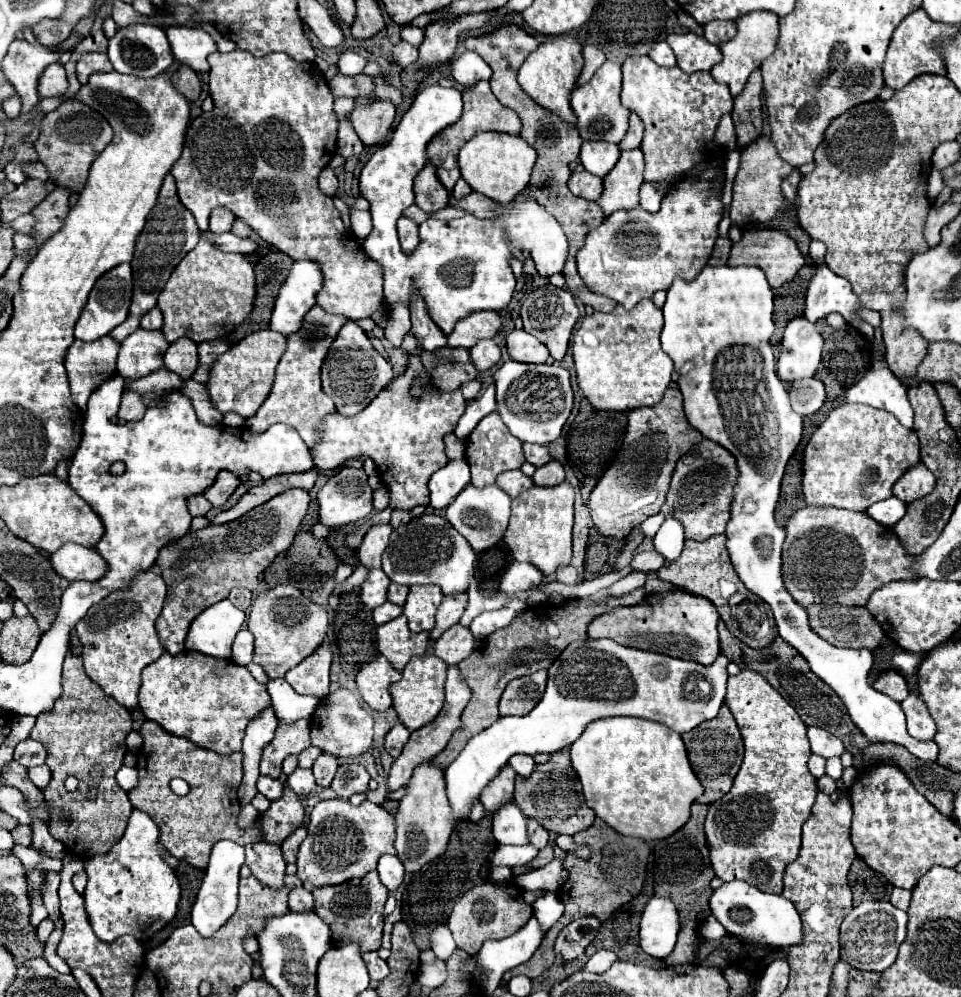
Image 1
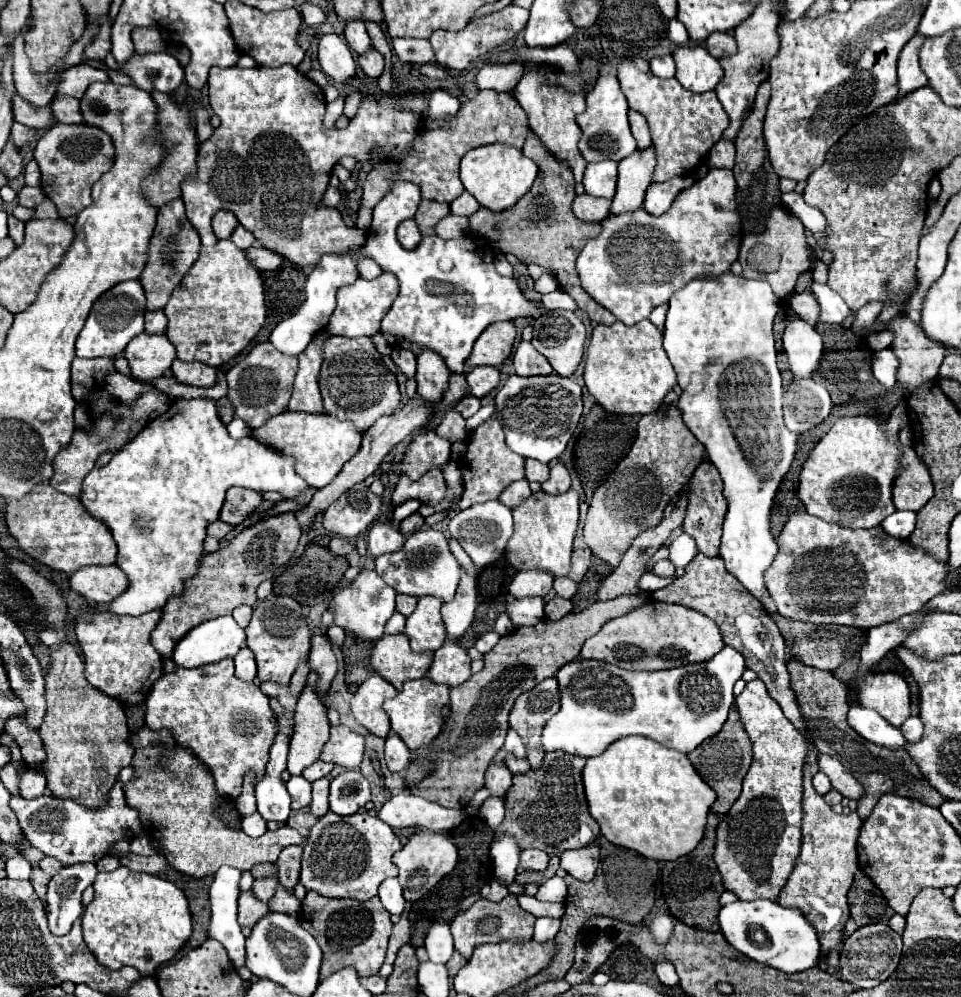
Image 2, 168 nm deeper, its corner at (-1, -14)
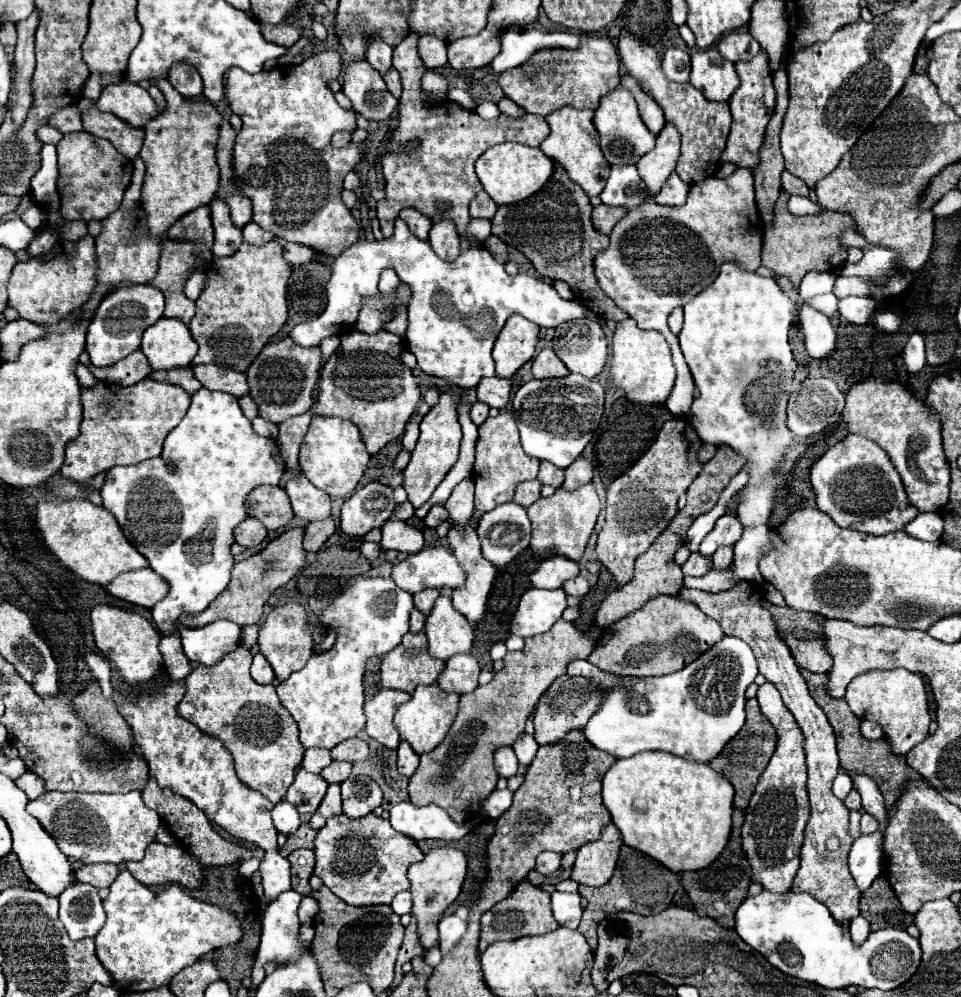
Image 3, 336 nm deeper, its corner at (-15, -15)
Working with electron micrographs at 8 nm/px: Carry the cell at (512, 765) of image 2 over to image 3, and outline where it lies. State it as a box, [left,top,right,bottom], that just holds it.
[512,732,538,766]

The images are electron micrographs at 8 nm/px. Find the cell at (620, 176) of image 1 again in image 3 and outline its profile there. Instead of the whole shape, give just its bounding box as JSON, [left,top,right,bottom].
[636,122,680,196]

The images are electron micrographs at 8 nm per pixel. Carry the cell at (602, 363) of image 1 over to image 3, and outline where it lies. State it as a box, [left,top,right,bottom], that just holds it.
[612,318,676,404]

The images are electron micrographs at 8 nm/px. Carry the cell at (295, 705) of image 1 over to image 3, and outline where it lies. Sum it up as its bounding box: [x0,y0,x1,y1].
[272,802,300,836]

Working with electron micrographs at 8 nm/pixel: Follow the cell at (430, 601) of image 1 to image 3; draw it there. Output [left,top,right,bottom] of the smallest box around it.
[424,594,474,660]

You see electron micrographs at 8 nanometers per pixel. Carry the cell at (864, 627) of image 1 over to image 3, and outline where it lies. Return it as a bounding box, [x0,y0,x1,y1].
[762,600,832,672]

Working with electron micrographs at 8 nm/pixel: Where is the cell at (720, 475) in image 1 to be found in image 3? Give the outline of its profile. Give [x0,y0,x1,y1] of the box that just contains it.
[712,546,732,570]

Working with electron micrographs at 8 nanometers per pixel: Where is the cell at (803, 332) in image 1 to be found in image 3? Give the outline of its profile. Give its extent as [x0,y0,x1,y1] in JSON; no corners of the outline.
[800,304,836,358]

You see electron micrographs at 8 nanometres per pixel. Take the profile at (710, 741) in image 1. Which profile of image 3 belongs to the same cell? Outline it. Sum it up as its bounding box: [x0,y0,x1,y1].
[710,698,778,808]

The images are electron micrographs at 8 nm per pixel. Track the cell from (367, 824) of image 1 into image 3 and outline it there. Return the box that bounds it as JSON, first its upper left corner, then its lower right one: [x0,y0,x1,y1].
[314,814,424,906]

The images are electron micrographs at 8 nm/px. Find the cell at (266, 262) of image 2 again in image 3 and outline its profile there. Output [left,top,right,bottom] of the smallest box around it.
[284,244,318,266]

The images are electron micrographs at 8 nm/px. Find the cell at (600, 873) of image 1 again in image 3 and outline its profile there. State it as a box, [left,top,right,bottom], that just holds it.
[578,846,680,950]

